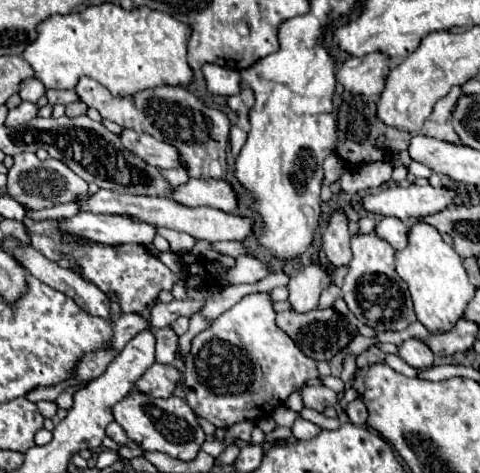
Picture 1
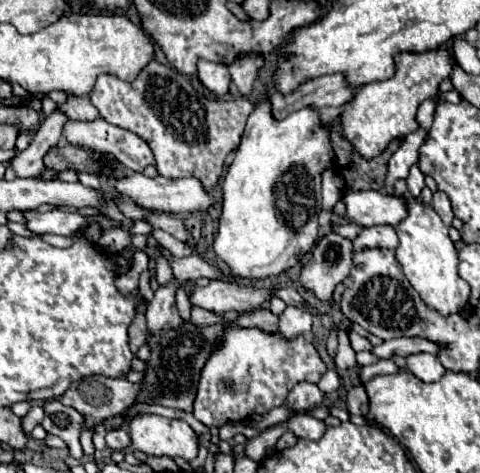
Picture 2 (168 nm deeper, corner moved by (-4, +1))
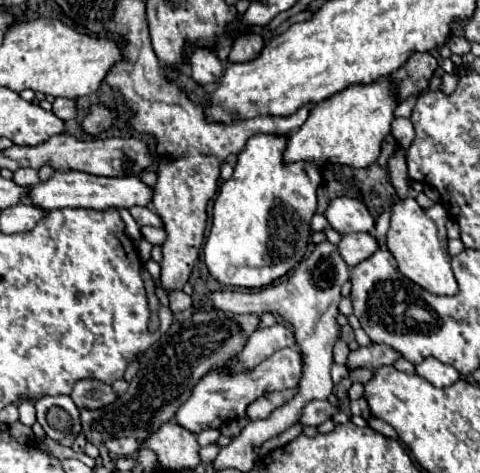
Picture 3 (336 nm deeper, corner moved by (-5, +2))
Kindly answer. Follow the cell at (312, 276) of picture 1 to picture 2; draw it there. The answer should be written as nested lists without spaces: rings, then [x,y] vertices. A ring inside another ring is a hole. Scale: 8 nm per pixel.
[[[303,302],[303,306],[287,306],[285,312],[279,316],[279,334],[285,338],[295,338],[297,334],[311,332],[313,326],[313,312],[311,304]]]

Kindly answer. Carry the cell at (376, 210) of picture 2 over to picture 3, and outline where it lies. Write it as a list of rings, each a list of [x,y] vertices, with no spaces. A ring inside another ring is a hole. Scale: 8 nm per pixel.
[[[338,197],[330,201],[326,209],[326,219],[332,229],[336,229],[340,235],[348,233],[372,233],[372,227],[376,221],[372,221],[372,215],[368,213],[366,205],[356,199]]]

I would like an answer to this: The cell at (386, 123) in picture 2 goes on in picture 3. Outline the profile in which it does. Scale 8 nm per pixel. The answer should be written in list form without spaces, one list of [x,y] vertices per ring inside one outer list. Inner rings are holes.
[[[384,81],[348,87],[310,109],[304,125],[288,137],[284,163],[308,161],[314,165],[340,163],[350,167],[368,167],[378,159],[380,143],[390,133],[394,109],[396,105],[392,105],[392,97],[388,97],[388,85],[384,85]]]

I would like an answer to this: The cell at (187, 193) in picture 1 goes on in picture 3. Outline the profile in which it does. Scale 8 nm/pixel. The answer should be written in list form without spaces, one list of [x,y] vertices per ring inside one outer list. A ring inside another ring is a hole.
[[[56,171],[48,181],[40,181],[38,185],[28,189],[28,201],[44,211],[64,209],[64,207],[84,207],[84,209],[108,209],[108,207],[146,207],[152,199],[152,189],[146,187],[138,177],[96,177],[82,171]]]

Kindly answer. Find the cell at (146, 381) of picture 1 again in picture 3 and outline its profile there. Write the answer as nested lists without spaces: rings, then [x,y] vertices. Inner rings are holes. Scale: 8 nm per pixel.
[[[78,381],[70,393],[72,401],[78,409],[100,409],[104,405],[110,405],[116,399],[116,393],[110,385],[102,381]]]

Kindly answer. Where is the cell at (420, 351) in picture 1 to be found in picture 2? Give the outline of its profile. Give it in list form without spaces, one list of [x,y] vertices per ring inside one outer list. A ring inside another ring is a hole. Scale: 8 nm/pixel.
[[[411,354],[405,360],[407,368],[423,382],[437,382],[445,374],[445,368],[441,366],[439,358],[433,354]]]

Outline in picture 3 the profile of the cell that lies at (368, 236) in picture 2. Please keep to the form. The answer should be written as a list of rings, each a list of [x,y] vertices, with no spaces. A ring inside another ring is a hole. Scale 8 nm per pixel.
[[[350,233],[344,235],[342,241],[338,243],[338,251],[350,269],[360,261],[368,259],[376,249],[378,249],[376,239],[370,233]]]

